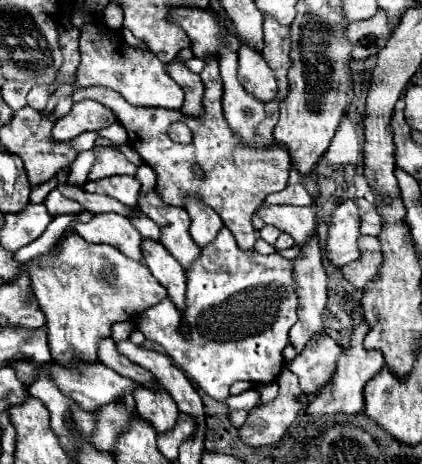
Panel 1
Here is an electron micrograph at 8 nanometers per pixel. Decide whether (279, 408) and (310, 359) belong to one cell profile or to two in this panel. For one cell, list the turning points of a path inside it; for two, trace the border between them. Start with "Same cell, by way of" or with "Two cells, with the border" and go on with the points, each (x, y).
Two cells, with the border (285, 364), (289, 367), (289, 370), (293, 372), (295, 376), (297, 376), (300, 387), (304, 392), (304, 395)

